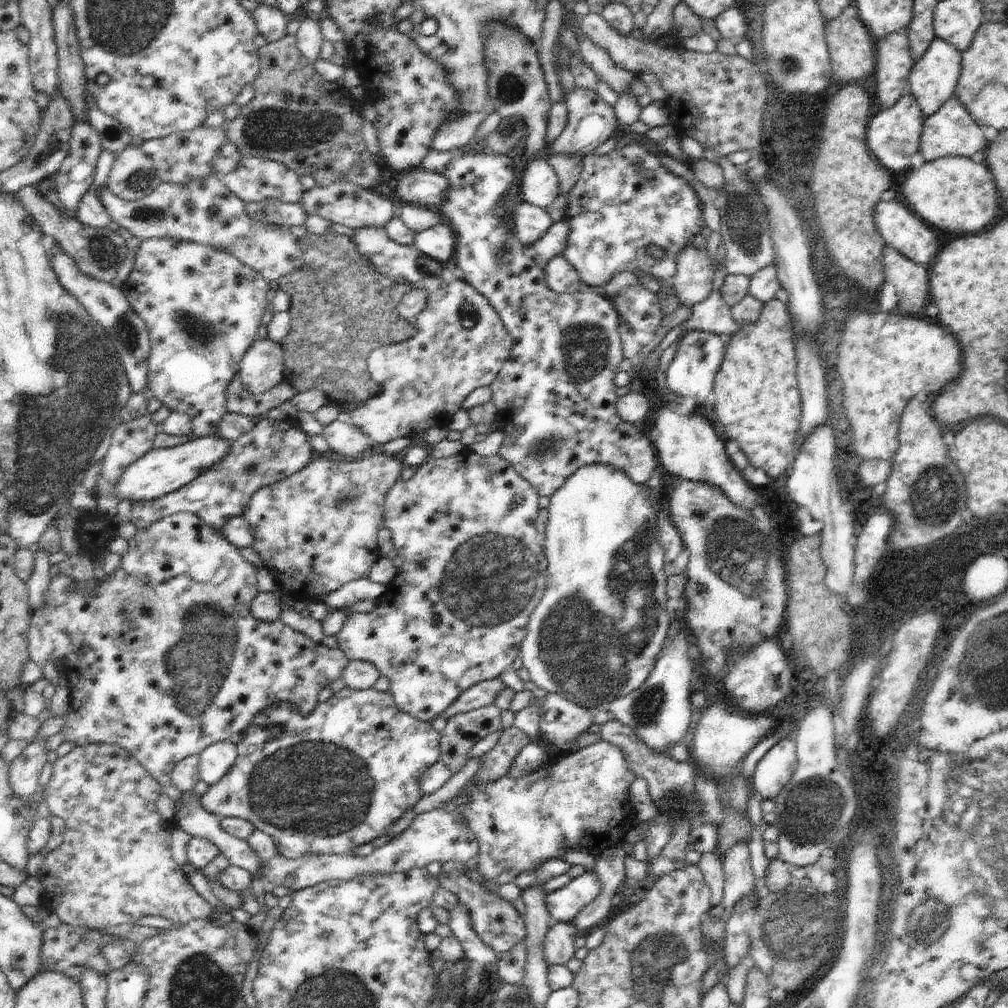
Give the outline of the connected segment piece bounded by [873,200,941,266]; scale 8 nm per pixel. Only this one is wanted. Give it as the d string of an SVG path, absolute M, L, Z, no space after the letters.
M879 200L875 206L873 206L873 224L875 224L875 230L877 234L881 236L883 244L893 248L895 252L899 252L901 256L909 258L911 262L915 264L927 264L931 266L935 254L939 252L939 242L937 238L933 236L933 232L927 228L927 224L923 224L911 210L909 206L901 206L899 202L895 200L889 200L889 202L883 202Z

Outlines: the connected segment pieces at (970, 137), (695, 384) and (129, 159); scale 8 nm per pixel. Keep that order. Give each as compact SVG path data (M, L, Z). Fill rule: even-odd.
M953 96L949 100L945 100L945 104L941 104L937 108L937 112L933 112L931 116L927 116L921 124L921 132L919 132L919 144L917 144L917 152L921 154L921 158L925 162L937 160L941 156L961 156L961 158L969 158L975 152L985 152L989 146L989 142L985 140L985 136L981 134L979 126L973 122L973 118L967 114L967 110L959 104L959 100Z
M689 332L681 342L679 348L669 364L669 368L665 370L665 388L667 392L671 392L677 398L691 398L697 406L697 410L701 410L705 404L711 402L711 394L713 394L713 382L715 382L715 374L721 368L723 362L723 354L727 348L727 342L731 340L731 336L715 336L709 332Z
M129 146L117 154L111 178L109 192L127 202L137 202L151 196L161 184L157 176L155 160L139 146Z

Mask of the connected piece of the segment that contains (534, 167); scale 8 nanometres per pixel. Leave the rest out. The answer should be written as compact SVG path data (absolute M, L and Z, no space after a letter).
M545 156L529 160L521 178L521 198L527 204L547 210L559 196L559 176Z

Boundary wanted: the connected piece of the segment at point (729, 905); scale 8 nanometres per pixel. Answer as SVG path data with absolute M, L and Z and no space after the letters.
M737 842L721 858L723 858L723 874L725 874L721 904L725 908L723 922L727 922L731 912L733 912L733 906L741 898L757 892L757 888L755 888L755 878L753 878L753 872L751 872L749 844Z

